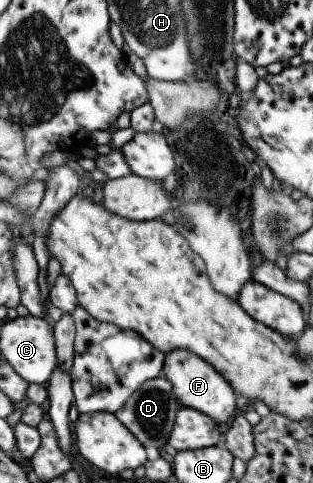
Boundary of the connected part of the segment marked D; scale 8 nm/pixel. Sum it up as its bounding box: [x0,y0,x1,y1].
[114,376,180,460]

